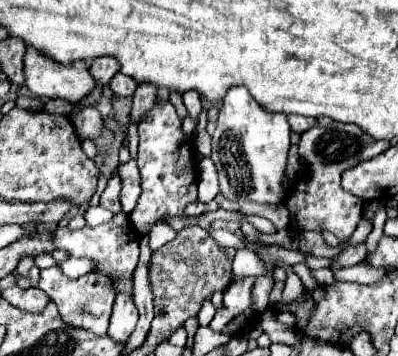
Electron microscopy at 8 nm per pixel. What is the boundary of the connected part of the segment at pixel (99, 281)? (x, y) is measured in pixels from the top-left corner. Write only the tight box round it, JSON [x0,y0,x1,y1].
[37,265,115,337]

